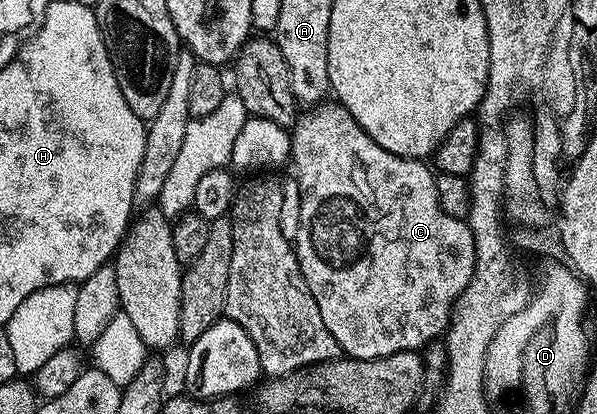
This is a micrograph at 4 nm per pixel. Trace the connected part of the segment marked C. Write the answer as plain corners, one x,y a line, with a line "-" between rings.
322,102
298,115
297,123
291,129
292,135
292,167
297,167
295,177
302,196
299,209
299,232
295,241
297,261
303,270
303,278
319,306
319,314
323,314
323,326
331,330
331,338
341,347
346,357
354,360
370,360
383,358
396,352
416,352
424,349
432,340
444,337
449,320
453,316
453,303
467,290
467,282
471,282
475,270
475,238
471,234
468,223
459,218
451,218
439,206
437,193
437,176
432,167
428,168
425,160
408,160
399,154
391,154
391,150
383,150
375,138
371,138
355,122
355,118
345,107
336,102

